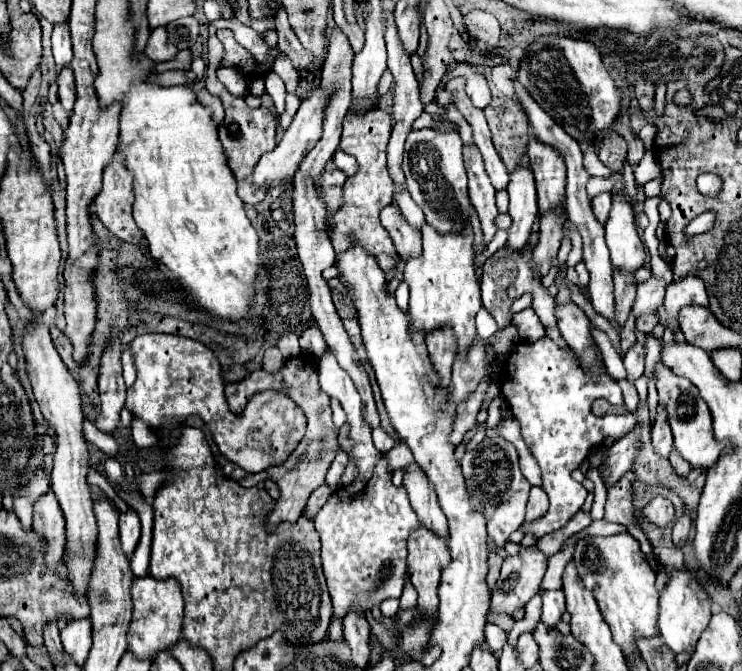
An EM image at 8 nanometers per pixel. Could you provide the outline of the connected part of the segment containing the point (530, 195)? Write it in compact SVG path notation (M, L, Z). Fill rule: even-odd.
M521 166L511 174L507 192L509 192L509 216L513 220L511 228L507 230L509 232L507 250L521 252L529 242L529 234L537 218L535 180L527 166Z

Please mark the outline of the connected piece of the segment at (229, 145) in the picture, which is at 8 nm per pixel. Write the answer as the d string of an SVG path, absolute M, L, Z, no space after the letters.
M209 36L209 64L207 64L207 74L205 74L205 88L213 94L219 96L225 108L225 120L219 126L219 140L223 146L223 152L227 156L227 164L237 180L237 188L239 188L239 198L247 204L247 206L255 206L257 202L261 202L265 198L265 188L255 188L251 184L251 168L257 164L259 156L271 148L275 148L275 116L265 108L249 108L245 104L243 98L237 98L233 94L229 94L225 90L225 86L217 80L215 70L219 68L219 60L223 58L223 46L219 44L217 36Z

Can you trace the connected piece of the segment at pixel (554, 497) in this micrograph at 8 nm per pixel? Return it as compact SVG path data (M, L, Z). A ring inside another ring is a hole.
M549 336L533 344L519 344L509 354L503 368L501 394L521 426L521 436L529 452L535 456L541 468L543 490L551 500L551 508L543 518L523 522L523 534L541 538L549 532L561 530L585 502L587 490L583 484L571 478L571 472L577 470L589 452L603 444L605 438L611 436L617 440L625 436L637 420L633 412L595 416L591 412L591 404L597 398L605 398L613 406L623 406L621 388L613 378L603 380L603 384L595 384L595 380L591 380L591 376L579 368L575 354L571 350L561 350L555 342L551 342Z

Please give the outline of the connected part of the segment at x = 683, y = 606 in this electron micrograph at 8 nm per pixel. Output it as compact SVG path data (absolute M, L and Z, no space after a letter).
M669 570L669 582L659 598L659 634L673 654L693 654L699 636L705 632L711 618L709 598L697 578L689 570Z

